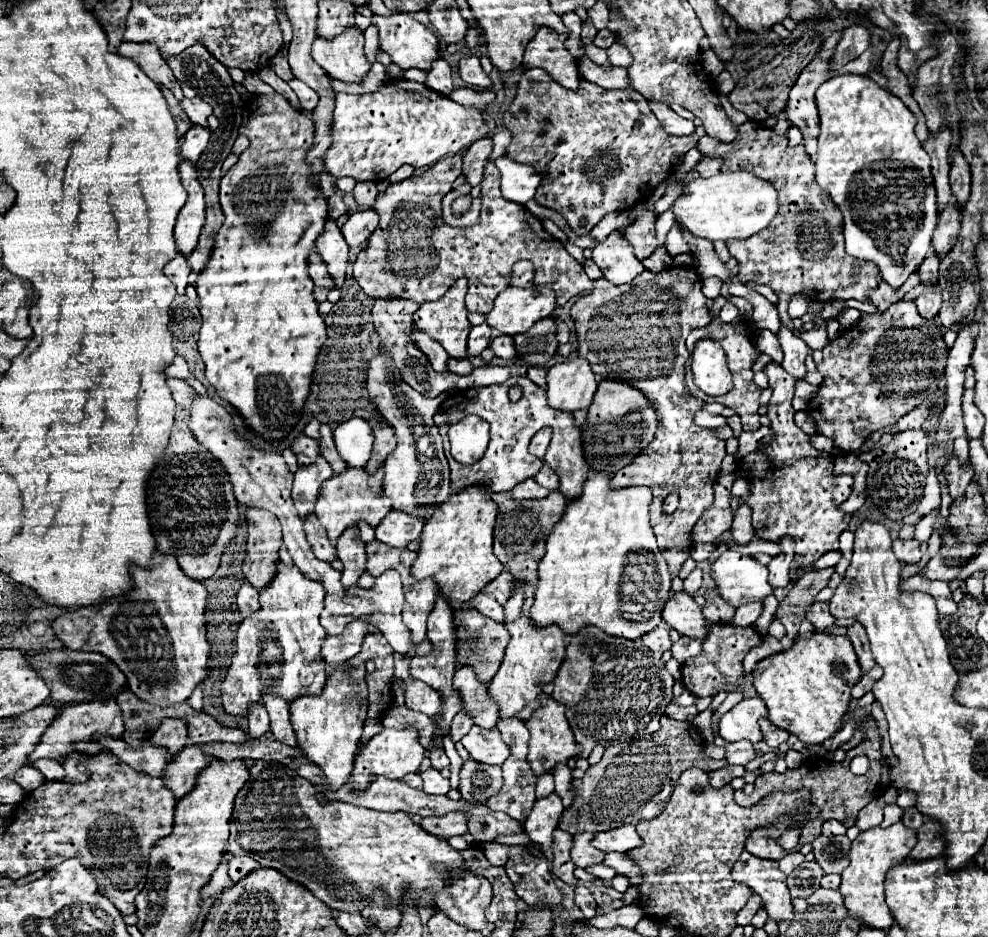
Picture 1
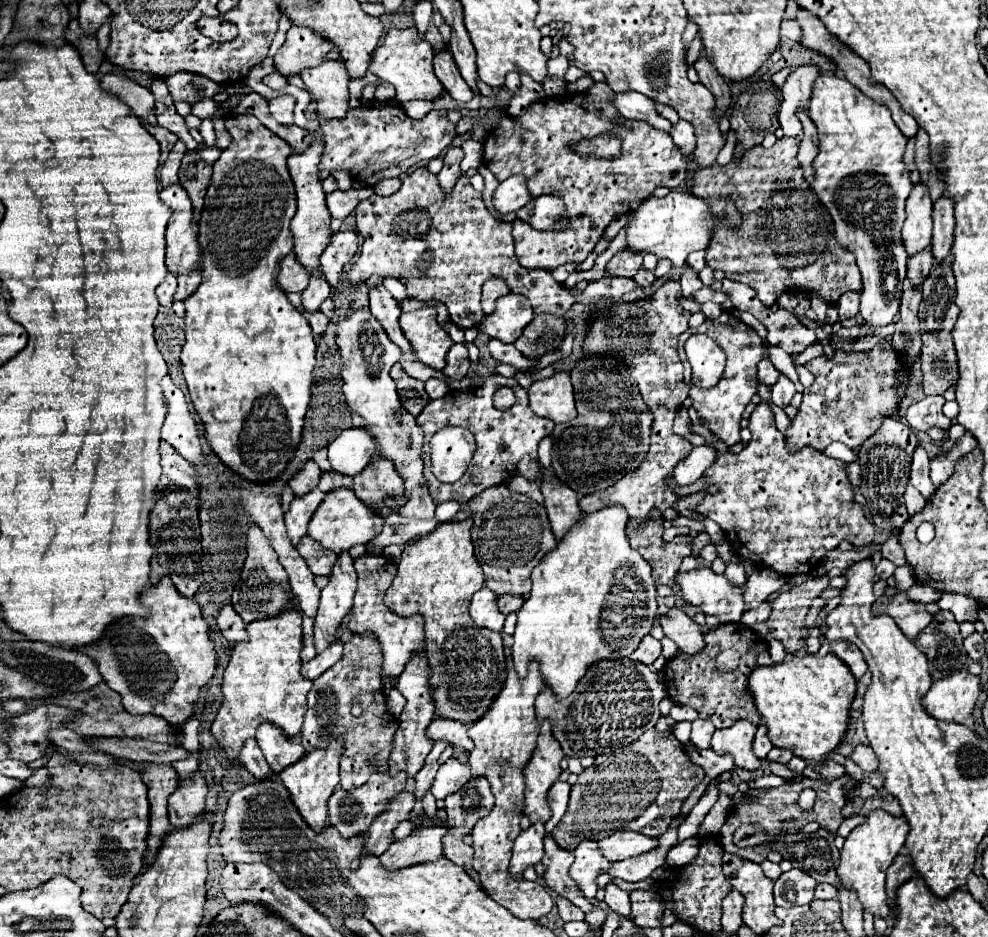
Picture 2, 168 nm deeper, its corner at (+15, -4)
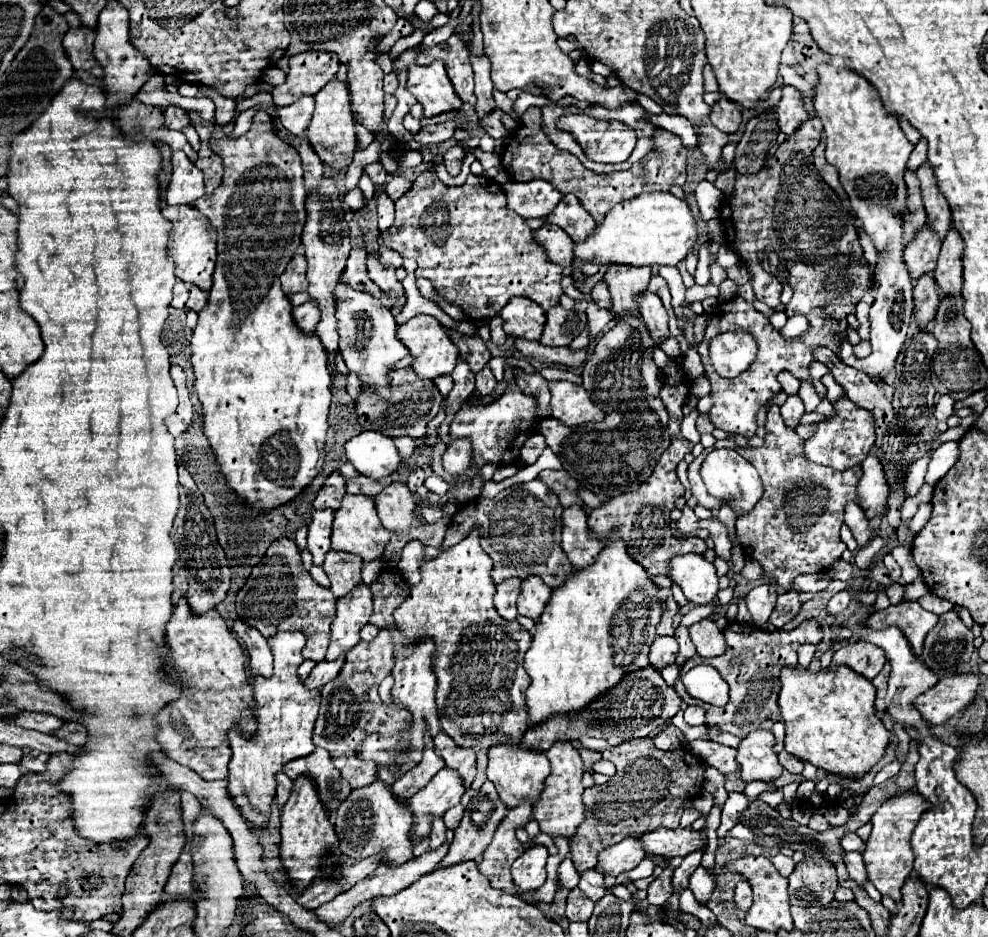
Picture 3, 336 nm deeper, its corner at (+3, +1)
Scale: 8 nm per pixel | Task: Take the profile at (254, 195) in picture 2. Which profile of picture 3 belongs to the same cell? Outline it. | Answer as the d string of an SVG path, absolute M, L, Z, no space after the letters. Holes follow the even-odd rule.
M264 111L256 113L252 129L248 133L244 133L242 137L232 139L222 129L216 129L208 143L210 143L210 149L216 155L222 157L224 177L222 177L222 183L210 195L200 197L198 201L192 203L192 207L196 207L200 213L204 213L204 217L208 217L208 221L216 227L220 253L218 253L218 261L216 261L214 285L212 285L212 291L210 291L210 297L208 297L208 305L198 313L198 325L194 329L192 343L190 343L190 347L192 347L192 357L190 359L192 359L194 373L196 373L194 387L196 387L198 399L202 403L202 411L204 411L204 435L208 437L208 443L210 443L214 455L216 455L216 461L218 461L218 469L224 475L230 491L234 491L242 503L250 505L252 511L268 513L268 511L272 511L276 507L282 507L282 505L290 503L292 499L300 497L300 493L322 471L326 431L328 431L328 407L330 407L332 375L330 375L330 369L328 369L328 363L326 363L326 351L324 351L324 347L322 347L322 343L316 335L306 335L292 323L292 305L280 289L280 275L284 273L288 261L292 259L292 255L296 253L296 249L300 245L300 235L302 235L302 227L304 227L304 221L306 221L306 209L304 209L306 189L304 189L304 179L302 179L302 163L300 163L298 151L294 147L286 145L274 133L272 119Z

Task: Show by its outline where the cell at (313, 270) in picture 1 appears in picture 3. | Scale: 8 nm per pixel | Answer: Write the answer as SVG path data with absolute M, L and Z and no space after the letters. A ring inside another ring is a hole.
M296 253L292 261L288 263L286 271L280 277L282 281L282 291L286 295L294 295L298 291L308 289L308 279L306 279L306 257L302 253Z

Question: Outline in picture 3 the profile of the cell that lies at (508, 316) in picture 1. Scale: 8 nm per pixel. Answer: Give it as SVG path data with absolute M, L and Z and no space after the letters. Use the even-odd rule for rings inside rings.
M514 297L500 311L506 335L538 341L546 323L546 313L528 297Z

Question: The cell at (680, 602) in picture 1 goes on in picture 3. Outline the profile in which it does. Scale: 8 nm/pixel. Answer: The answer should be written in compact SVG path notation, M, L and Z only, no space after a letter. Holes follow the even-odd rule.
M702 619L700 623L690 627L692 643L696 645L696 653L700 657L718 657L726 651L726 641L722 631L712 619Z

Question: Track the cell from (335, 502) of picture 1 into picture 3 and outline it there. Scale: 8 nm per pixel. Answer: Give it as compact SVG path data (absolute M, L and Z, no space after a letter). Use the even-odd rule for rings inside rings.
M346 495L342 501L340 511L336 511L334 517L334 527L332 527L332 549L336 551L346 551L352 555L358 555L362 563L370 563L374 559L380 559L384 555L384 549L394 533L384 529L380 525L376 505L372 497L362 497L362 495Z

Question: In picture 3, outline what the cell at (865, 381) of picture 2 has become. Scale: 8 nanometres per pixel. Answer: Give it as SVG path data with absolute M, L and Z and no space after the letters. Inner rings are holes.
M842 395L834 403L834 409L836 409L836 415L830 417L828 421L818 423L818 431L812 435L812 439L804 443L804 453L814 463L828 465L832 469L850 469L864 461L864 457L868 455L870 447L876 441L874 417L870 411L854 405L846 395Z

